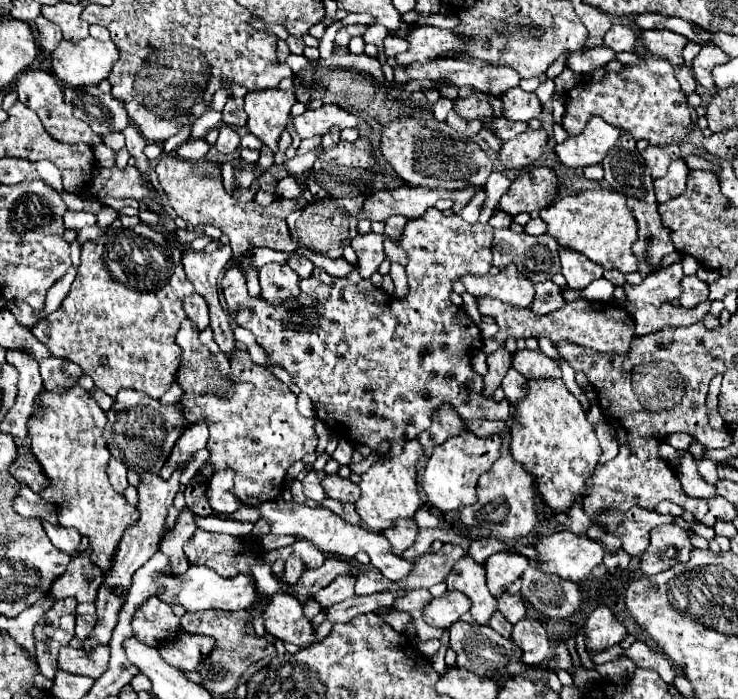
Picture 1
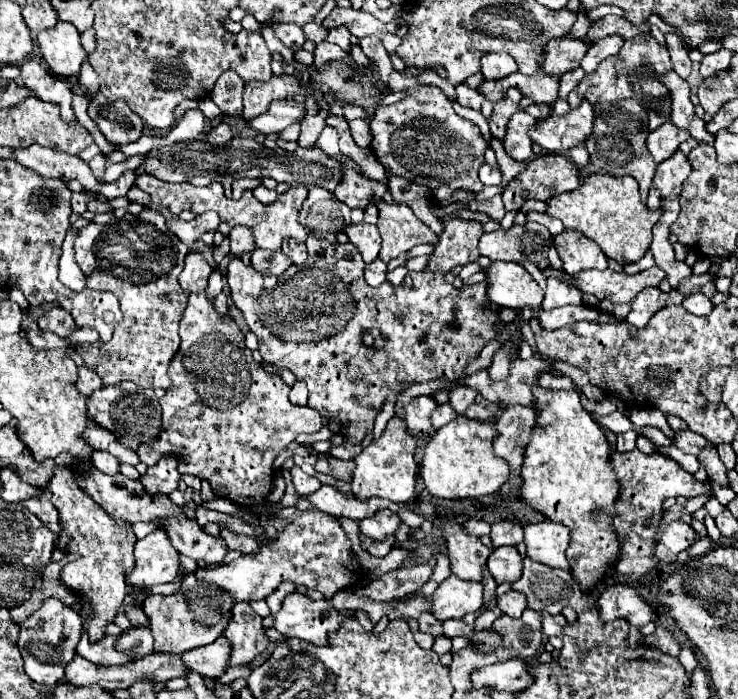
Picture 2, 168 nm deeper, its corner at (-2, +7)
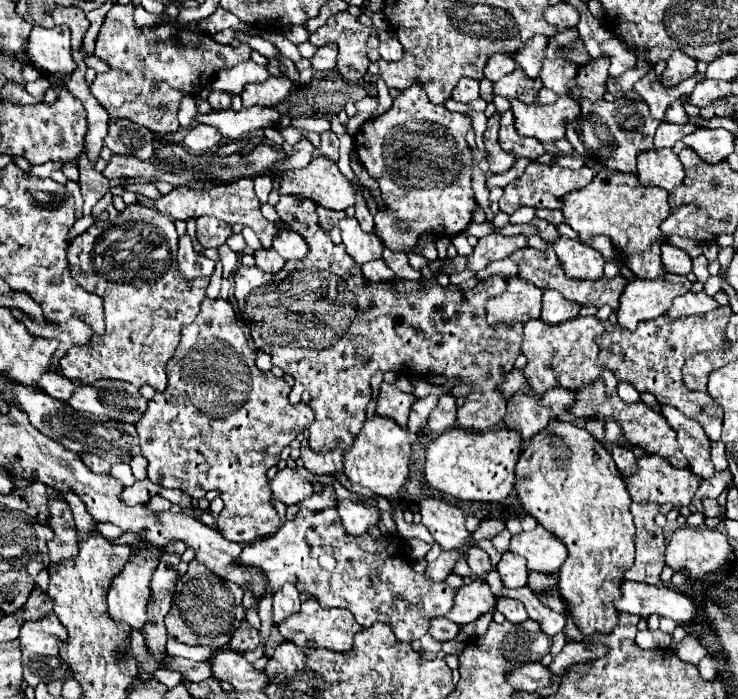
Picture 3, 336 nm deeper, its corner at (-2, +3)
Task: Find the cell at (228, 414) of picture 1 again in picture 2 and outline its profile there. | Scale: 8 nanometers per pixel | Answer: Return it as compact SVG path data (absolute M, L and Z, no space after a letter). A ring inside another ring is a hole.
M205 292L189 296L189 304L179 324L179 336L181 346L169 366L173 384L165 398L159 400L163 410L161 434L151 448L139 448L139 458L143 464L153 466L163 454L177 454L181 458L179 472L209 480L219 498L227 498L239 506L261 506L271 492L275 476L273 462L279 452L295 442L299 434L319 432L323 428L323 418L315 409L293 406L289 402L291 388L279 376L265 372L253 360L251 350L245 346L245 336L237 328L235 320L231 316L221 316L207 300Z

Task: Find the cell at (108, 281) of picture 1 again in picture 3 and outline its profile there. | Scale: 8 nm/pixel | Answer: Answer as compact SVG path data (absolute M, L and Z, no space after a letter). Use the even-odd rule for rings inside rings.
M131 204L125 206L123 212L119 212L113 224L105 228L91 226L69 244L67 258L71 276L87 292L101 296L105 304L105 336L93 334L89 344L71 350L61 360L61 372L69 380L79 384L91 384L99 378L113 378L135 386L149 384L157 392L165 390L165 364L169 362L169 358L173 358L173 352L179 344L181 326L191 324L197 318L201 300L205 298L205 290L209 286L209 278L185 280L185 276L181 276L177 268L177 240L179 234L167 216L161 216L161 212L143 204Z

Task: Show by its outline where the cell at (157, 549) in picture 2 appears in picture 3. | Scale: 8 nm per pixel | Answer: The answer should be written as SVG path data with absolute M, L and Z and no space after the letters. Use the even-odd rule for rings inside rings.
M147 544L147 546L141 546L141 548L135 548L135 552L131 552L131 558L129 562L125 564L123 572L117 574L113 578L113 586L107 594L107 604L109 604L109 614L113 620L117 622L123 622L123 624L129 624L131 628L135 630L143 630L145 624L151 624L153 620L147 616L147 602L151 598L151 588L149 588L149 582L151 582L151 574L153 574L153 568L157 566L157 560L161 558L163 550L159 546L153 546L153 544Z

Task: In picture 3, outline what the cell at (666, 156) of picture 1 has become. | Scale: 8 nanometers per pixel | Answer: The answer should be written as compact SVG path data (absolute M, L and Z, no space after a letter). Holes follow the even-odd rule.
M661 122L655 132L655 148L673 148L675 142L679 142L683 136L691 134L695 130L693 124L671 124Z

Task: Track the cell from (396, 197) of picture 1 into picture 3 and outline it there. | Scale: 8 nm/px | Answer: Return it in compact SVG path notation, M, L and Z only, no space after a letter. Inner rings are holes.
M313 158L301 170L287 170L279 194L295 194L313 200L329 210L345 210L355 204L355 190L351 182L339 172L329 158Z

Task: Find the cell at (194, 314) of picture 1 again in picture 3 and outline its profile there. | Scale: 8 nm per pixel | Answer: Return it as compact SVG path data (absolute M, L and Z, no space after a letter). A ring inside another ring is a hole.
M185 234L179 238L179 248L177 248L177 262L179 262L179 270L189 278L201 278L201 276L211 276L213 274L213 268L215 268L215 262L205 258L205 256L199 256L193 252L193 244L191 244L191 238Z

